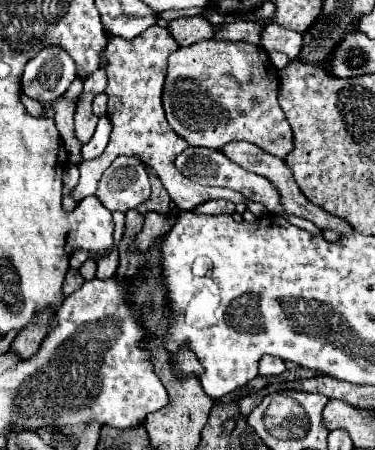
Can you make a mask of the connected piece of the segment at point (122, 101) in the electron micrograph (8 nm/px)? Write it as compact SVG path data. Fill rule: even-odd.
M151 25L145 29L145 33L137 35L131 41L123 41L121 37L109 37L107 47L105 47L105 71L109 77L107 89L105 93L109 95L109 119L113 123L113 131L109 137L109 145L105 147L103 155L91 161L83 161L79 165L81 177L77 187L71 191L71 195L75 197L75 201L85 199L87 195L95 195L97 191L97 183L103 175L103 171L111 165L111 161L117 155L139 155L141 161L149 167L153 167L153 171L159 175L163 187L167 189L171 201L175 203L177 209L181 211L189 211L195 205L201 205L205 201L211 199L227 199L231 203L245 203L247 209L255 215L255 217L263 217L263 205L255 203L255 201L247 201L241 193L235 193L231 189L225 187L203 187L203 185L193 185L187 177L183 177L173 161L175 157L187 149L187 141L183 141L183 137L179 137L167 123L165 119L165 111L161 107L161 91L163 91L163 81L165 81L165 73L167 73L167 57L179 49L179 43L173 39L173 35L161 27L161 25Z

